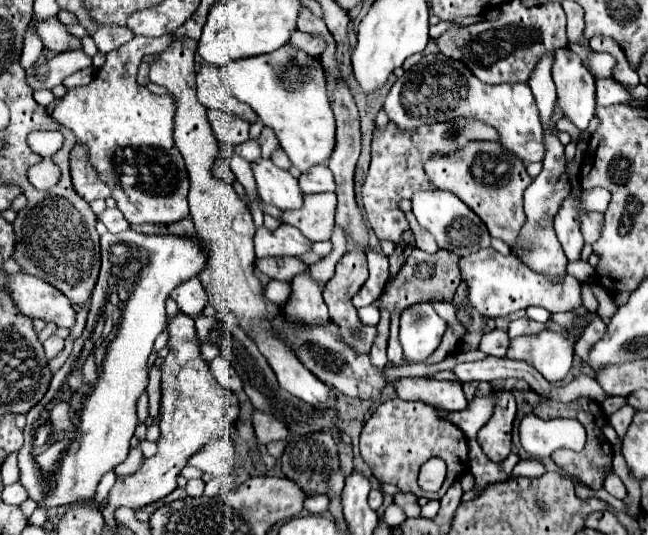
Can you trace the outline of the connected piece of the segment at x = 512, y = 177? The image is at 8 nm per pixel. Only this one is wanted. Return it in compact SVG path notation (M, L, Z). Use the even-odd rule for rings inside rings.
M472 141L454 155L430 157L424 163L424 171L432 185L458 195L486 223L492 237L498 237L508 245L514 243L526 219L522 209L522 193L532 183L518 157L502 149L496 141Z

